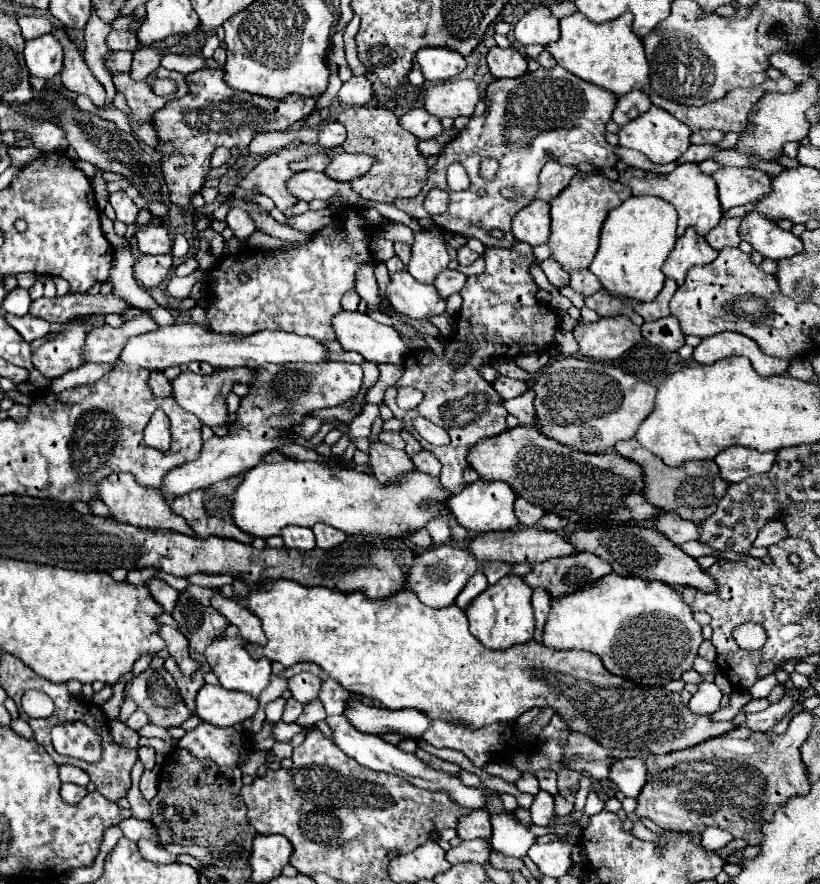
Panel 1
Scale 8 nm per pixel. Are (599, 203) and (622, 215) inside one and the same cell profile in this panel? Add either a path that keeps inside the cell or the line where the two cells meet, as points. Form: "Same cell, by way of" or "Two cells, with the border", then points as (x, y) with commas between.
Two cells, with the border (589, 269), (593, 258), (597, 255), (601, 230), (609, 212), (623, 204), (632, 195)

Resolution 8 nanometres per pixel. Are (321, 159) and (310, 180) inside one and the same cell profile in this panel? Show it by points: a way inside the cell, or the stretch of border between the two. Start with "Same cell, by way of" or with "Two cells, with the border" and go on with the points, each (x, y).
Two cells, with the border (292, 173), (307, 171), (310, 169), (319, 172), (324, 171)

